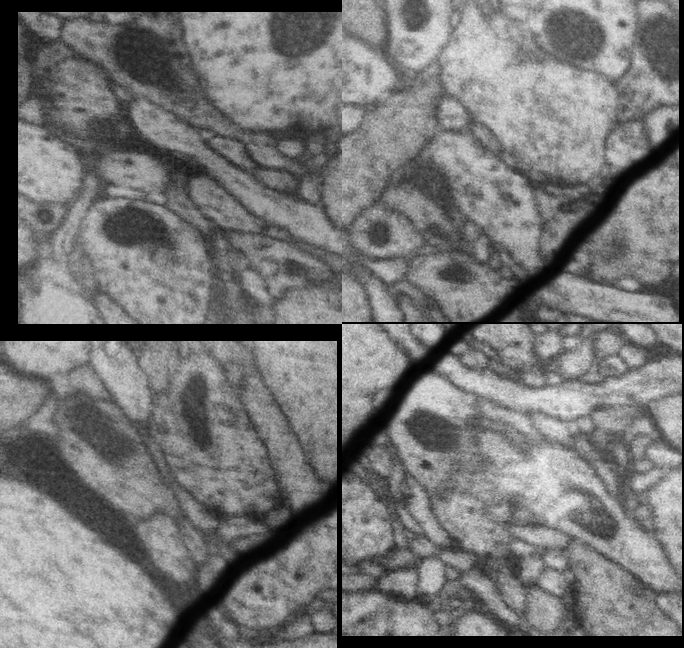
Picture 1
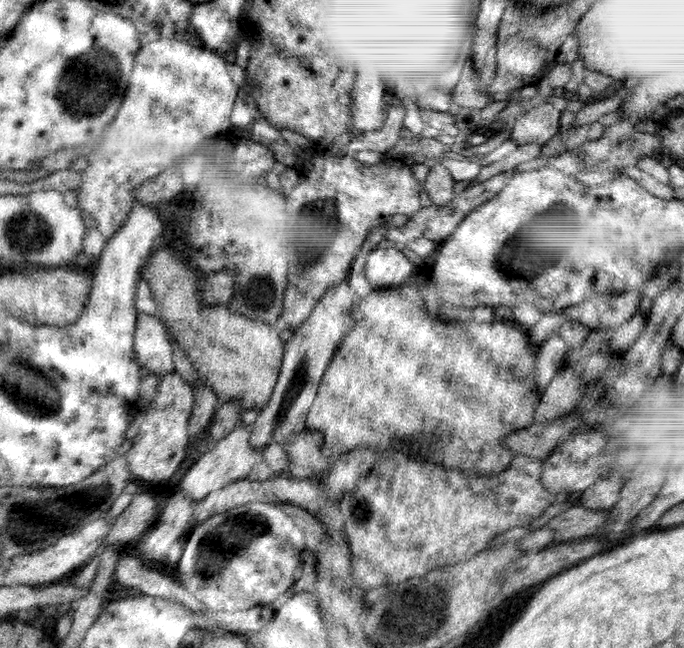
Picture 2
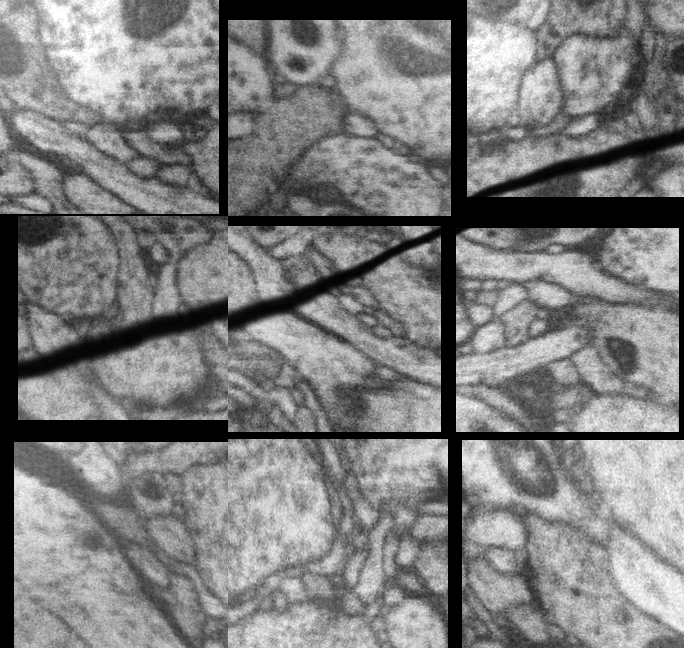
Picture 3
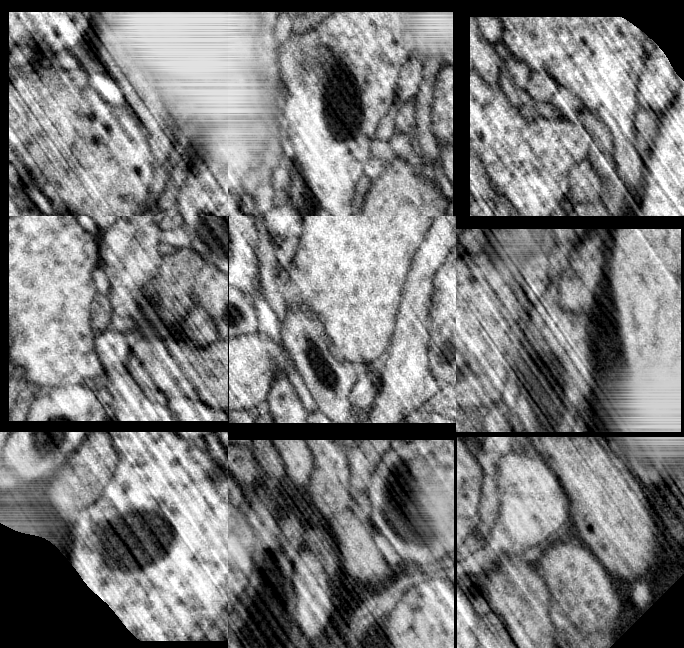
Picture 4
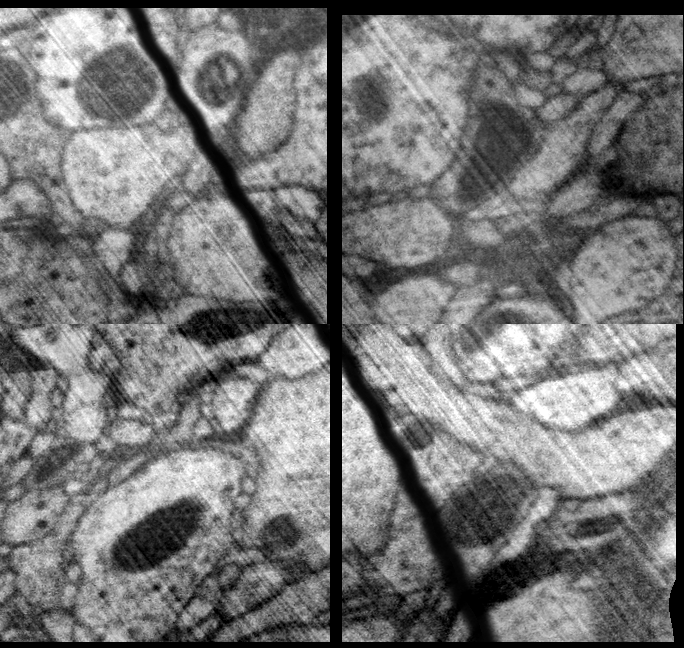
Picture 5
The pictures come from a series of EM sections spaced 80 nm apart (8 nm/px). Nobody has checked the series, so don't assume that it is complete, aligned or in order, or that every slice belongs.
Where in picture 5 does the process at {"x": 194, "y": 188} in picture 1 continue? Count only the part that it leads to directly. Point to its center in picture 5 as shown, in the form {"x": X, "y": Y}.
{"x": 410, "y": 308}

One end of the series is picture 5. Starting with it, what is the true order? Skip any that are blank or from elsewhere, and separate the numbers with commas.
5, 2, 4, 1, 3

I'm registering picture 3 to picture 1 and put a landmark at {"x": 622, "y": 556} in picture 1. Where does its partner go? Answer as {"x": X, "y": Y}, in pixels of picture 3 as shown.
{"x": 569, "y": 516}

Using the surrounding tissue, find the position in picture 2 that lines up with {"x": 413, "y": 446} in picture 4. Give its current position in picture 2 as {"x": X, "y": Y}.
{"x": 280, "y": 522}

